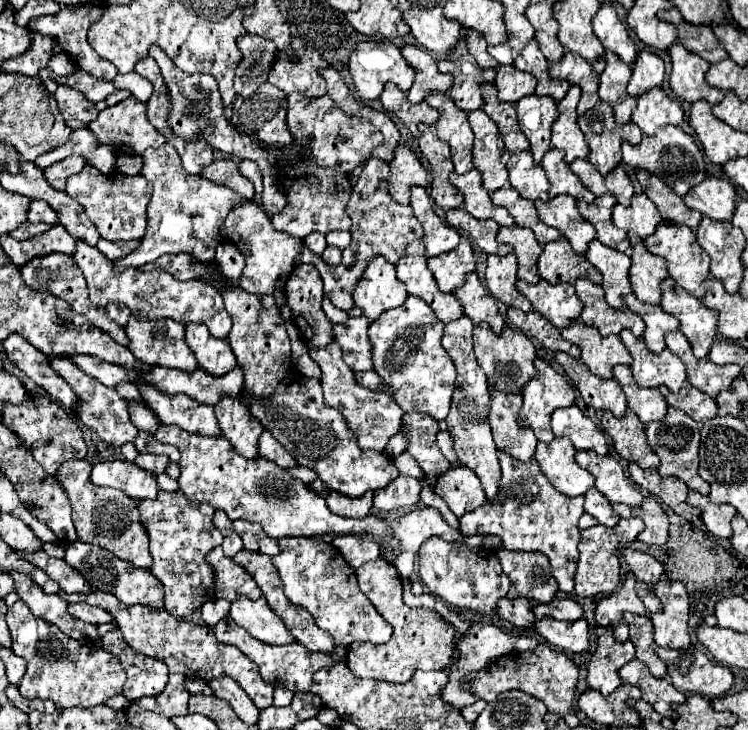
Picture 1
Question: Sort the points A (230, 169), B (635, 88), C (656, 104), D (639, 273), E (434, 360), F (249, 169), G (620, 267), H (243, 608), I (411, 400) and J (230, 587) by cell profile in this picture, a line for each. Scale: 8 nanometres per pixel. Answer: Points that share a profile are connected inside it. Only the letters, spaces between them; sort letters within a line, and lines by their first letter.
A
B
C
D
E I
F
G
H
J

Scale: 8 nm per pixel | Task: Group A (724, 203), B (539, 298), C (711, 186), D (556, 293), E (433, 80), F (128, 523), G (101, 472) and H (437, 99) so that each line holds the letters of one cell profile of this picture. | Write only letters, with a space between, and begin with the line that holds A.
A C
B D
E
F
G
H

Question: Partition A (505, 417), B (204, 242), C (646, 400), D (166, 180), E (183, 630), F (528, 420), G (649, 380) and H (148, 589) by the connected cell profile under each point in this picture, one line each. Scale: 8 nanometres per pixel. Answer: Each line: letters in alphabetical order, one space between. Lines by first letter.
A
B D
C
E
F
G
H

